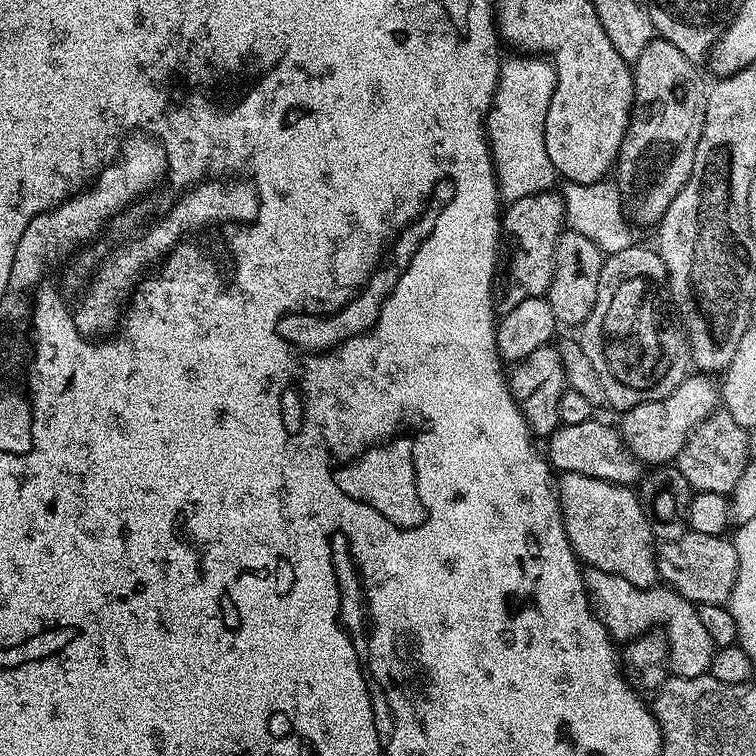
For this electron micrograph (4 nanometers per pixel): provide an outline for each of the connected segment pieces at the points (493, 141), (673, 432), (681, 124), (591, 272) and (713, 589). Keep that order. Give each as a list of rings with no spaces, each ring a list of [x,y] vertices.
[[[540,54],[508,55],[500,61],[496,93],[486,121],[488,149],[492,152],[496,184],[504,202],[549,191],[558,180],[546,154],[546,114],[556,89],[556,68]]]
[[[690,374],[666,398],[642,402],[619,417],[618,431],[624,444],[644,466],[668,466],[688,440],[688,435],[718,408],[718,384],[711,375]]]
[[[654,38],[638,54],[632,68],[636,100],[632,119],[616,155],[614,183],[620,202],[633,225],[659,225],[662,214],[674,202],[678,190],[694,168],[694,150],[706,122],[706,83],[695,63],[674,46],[674,42]]]
[[[571,230],[561,231],[560,241],[556,243],[556,265],[552,281],[546,293],[550,302],[550,310],[554,310],[557,325],[573,330],[579,329],[590,318],[594,310],[594,302],[598,298],[598,278],[602,274],[606,256],[586,234],[578,234]]]
[[[688,530],[682,538],[666,540],[656,553],[658,576],[667,587],[693,604],[727,605],[732,588],[738,578],[738,554],[735,543],[724,536],[698,534]]]

